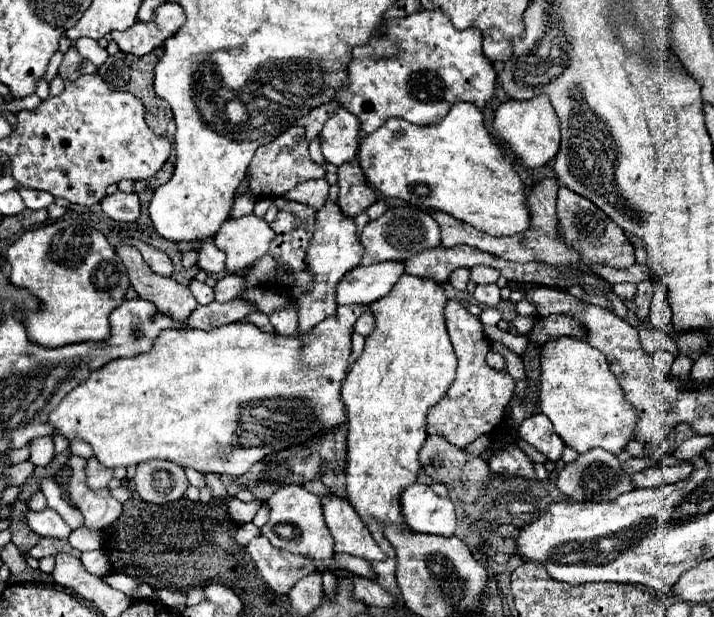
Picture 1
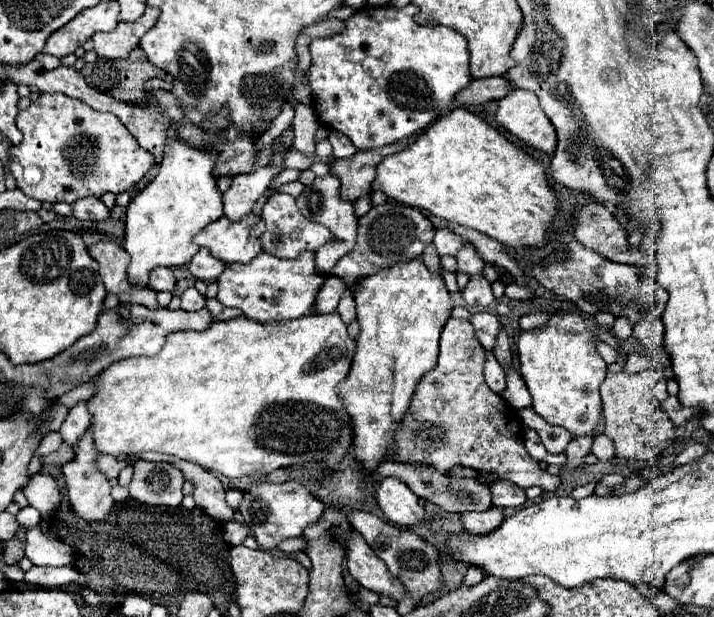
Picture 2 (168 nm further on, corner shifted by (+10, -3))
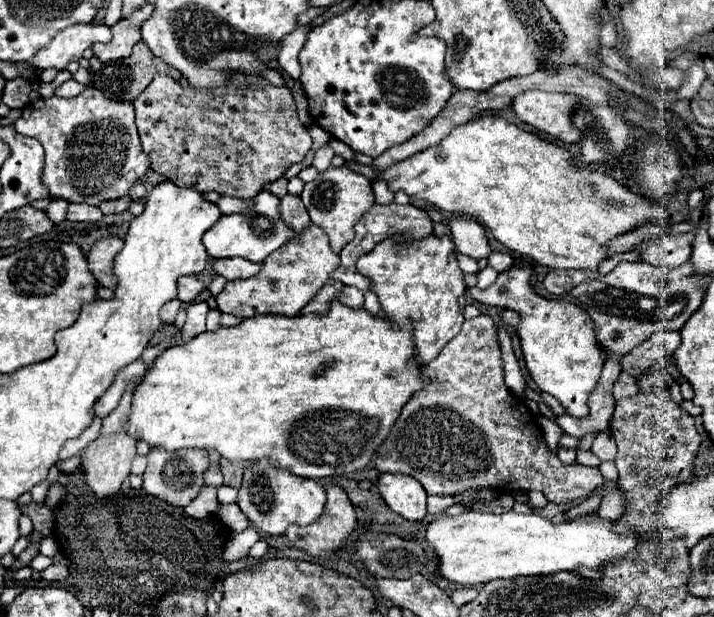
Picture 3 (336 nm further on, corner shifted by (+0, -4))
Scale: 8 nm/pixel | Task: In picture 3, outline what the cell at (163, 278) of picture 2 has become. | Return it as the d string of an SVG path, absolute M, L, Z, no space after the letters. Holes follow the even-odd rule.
M182 276L178 280L178 300L180 302L194 302L204 290L206 290L204 282L200 282L196 276Z

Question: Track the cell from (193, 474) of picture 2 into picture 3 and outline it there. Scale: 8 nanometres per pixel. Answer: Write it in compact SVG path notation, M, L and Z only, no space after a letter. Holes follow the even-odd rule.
M224 504L218 510L222 522L232 530L232 532L244 532L246 530L246 516L236 504Z

